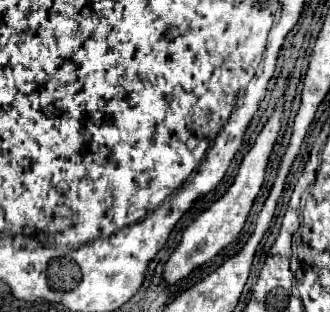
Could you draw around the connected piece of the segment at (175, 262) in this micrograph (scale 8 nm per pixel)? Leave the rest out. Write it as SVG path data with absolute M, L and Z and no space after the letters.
M278 100L276 112L272 114L272 118L264 126L264 130L258 134L256 144L252 146L252 150L244 156L244 160L242 160L242 164L238 168L238 174L234 178L234 184L226 190L226 194L220 200L216 200L208 210L198 214L198 218L184 230L178 248L174 250L174 254L170 256L170 260L164 266L164 280L168 284L174 284L174 282L186 278L194 268L198 268L204 262L212 260L220 250L224 250L240 234L240 230L242 230L242 226L244 226L244 222L248 218L248 212L252 208L252 202L254 202L254 198L256 198L256 194L258 194L258 190L262 186L268 156L270 156L272 146L274 146L274 142L278 138L278 132L280 132L282 104L284 104L284 100Z

